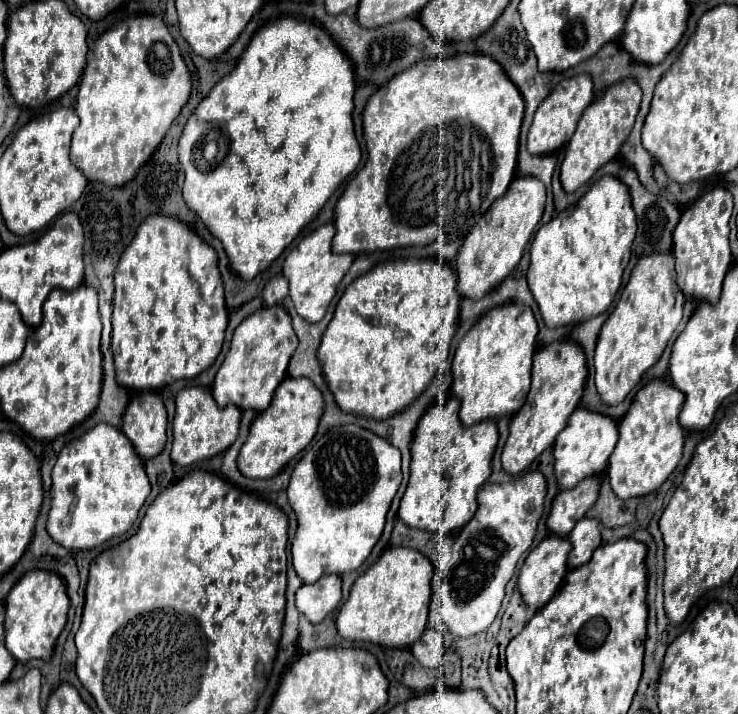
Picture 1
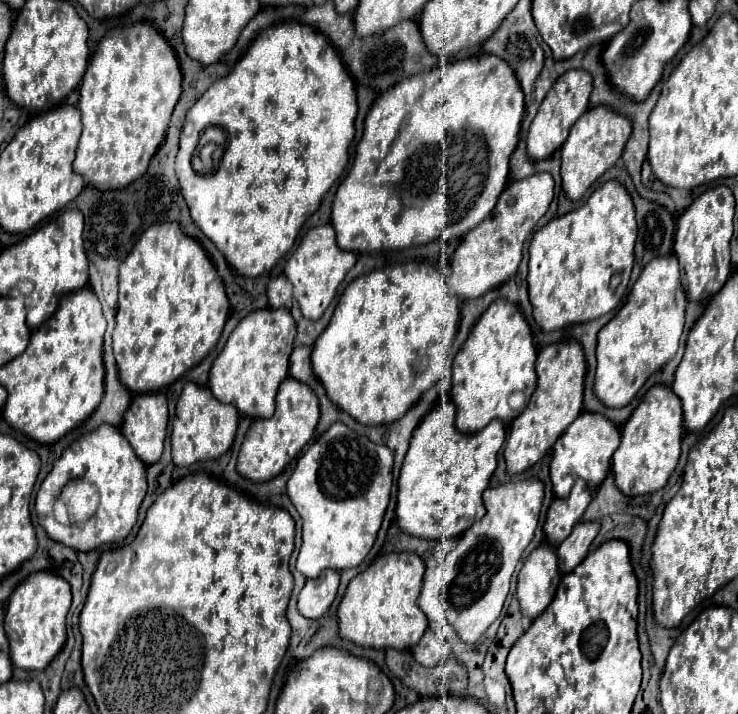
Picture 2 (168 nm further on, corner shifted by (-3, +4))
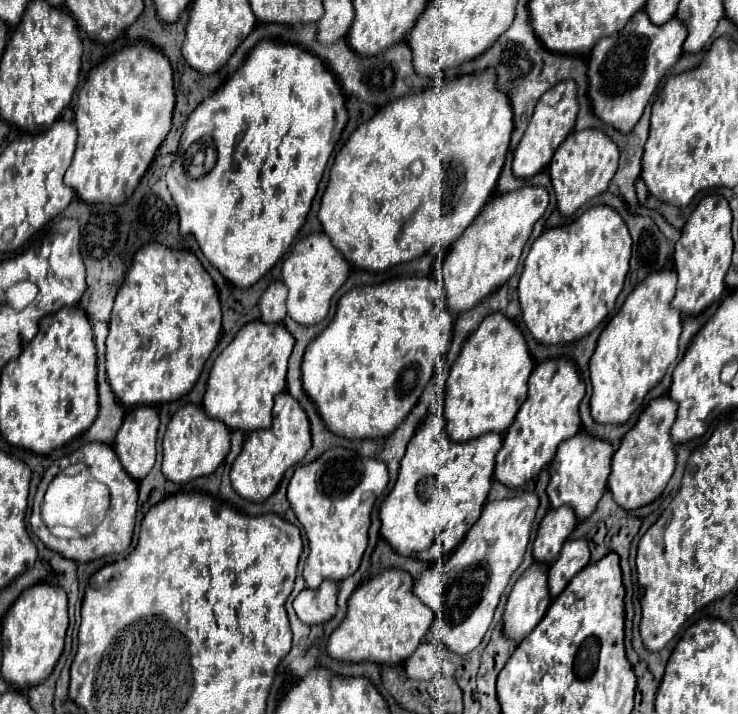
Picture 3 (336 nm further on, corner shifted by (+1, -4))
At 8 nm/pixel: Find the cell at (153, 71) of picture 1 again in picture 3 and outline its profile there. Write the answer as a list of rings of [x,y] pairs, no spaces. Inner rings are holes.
[[[136,42],[94,66],[78,90],[74,122],[78,128],[78,146],[64,184],[76,190],[84,202],[124,202],[132,196],[146,168],[154,160],[162,140],[170,132],[174,112],[174,76],[170,60],[148,42]]]

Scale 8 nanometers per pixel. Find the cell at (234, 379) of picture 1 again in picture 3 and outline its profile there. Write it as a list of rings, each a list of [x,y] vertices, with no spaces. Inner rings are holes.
[[[248,322],[214,360],[202,400],[206,414],[222,420],[228,428],[244,432],[268,428],[272,424],[274,396],[286,390],[286,368],[292,348],[294,338],[284,324]]]

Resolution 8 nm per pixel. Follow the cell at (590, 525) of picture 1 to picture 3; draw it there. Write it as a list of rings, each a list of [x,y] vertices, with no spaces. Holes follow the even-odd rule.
[[[586,538],[564,542],[558,560],[548,570],[550,594],[556,598],[572,582],[572,578],[588,564],[588,560],[590,560],[590,550]]]

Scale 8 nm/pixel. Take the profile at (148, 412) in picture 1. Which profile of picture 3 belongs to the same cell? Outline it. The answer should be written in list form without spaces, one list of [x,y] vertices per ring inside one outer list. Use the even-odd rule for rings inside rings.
[[[152,406],[132,408],[116,434],[114,450],[124,470],[140,482],[156,462],[158,412]]]

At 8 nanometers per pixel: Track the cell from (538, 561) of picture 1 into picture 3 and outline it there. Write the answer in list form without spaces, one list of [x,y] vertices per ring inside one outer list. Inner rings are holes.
[[[534,562],[512,586],[504,612],[504,634],[514,640],[526,638],[550,606],[548,566]]]

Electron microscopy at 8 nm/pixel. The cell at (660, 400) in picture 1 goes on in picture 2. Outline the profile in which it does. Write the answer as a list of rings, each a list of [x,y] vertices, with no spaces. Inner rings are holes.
[[[654,386],[622,426],[622,442],[612,458],[612,472],[616,486],[626,496],[650,494],[660,490],[674,472],[680,458],[682,442],[682,402],[670,386]]]

